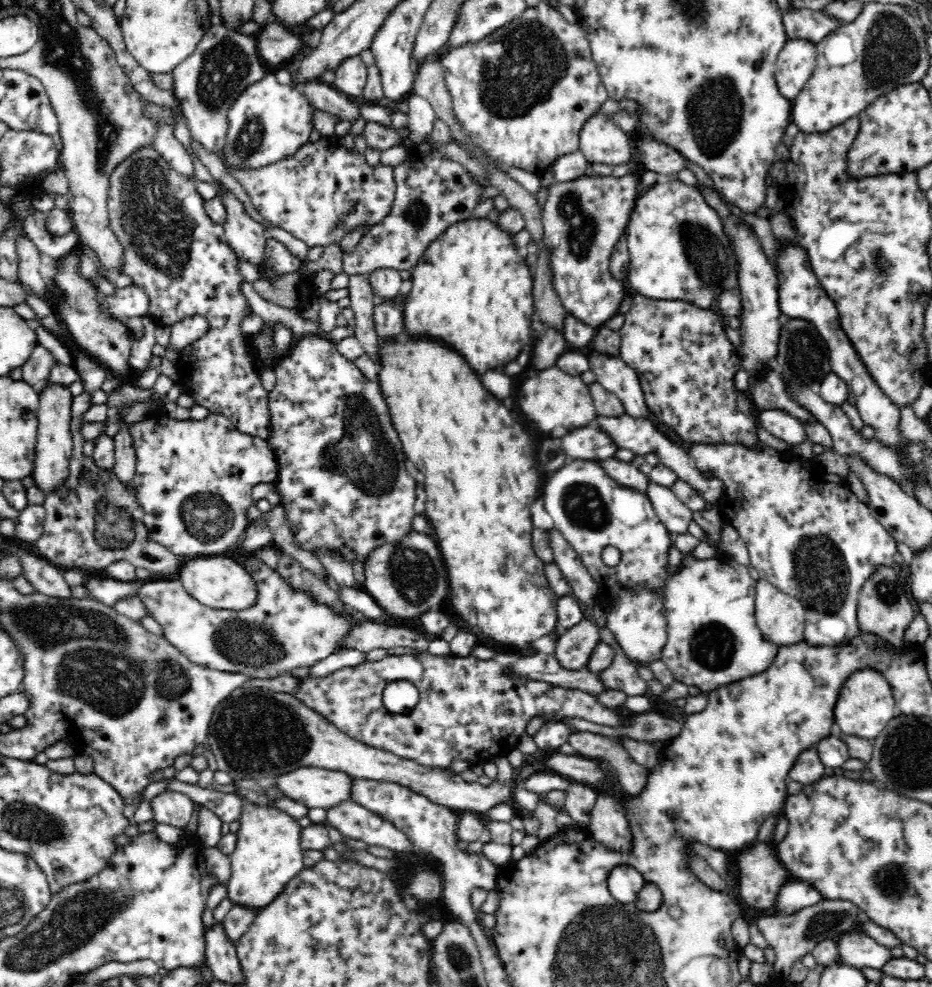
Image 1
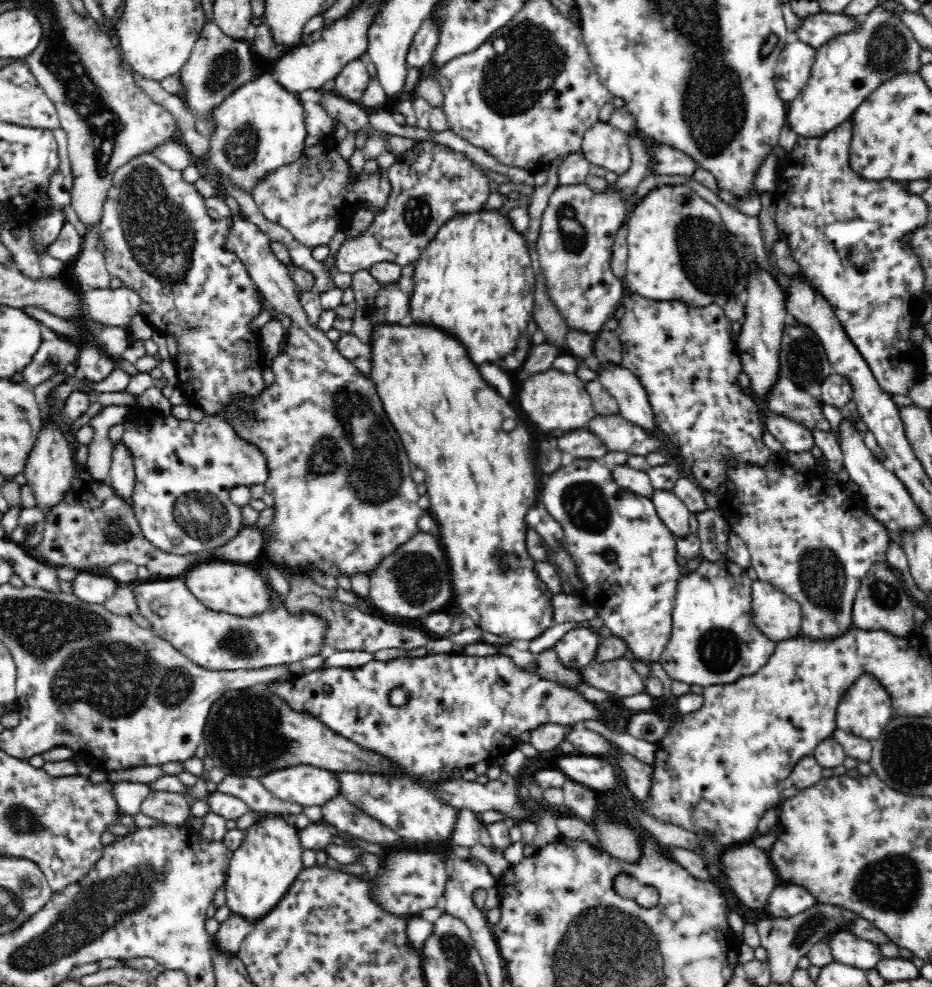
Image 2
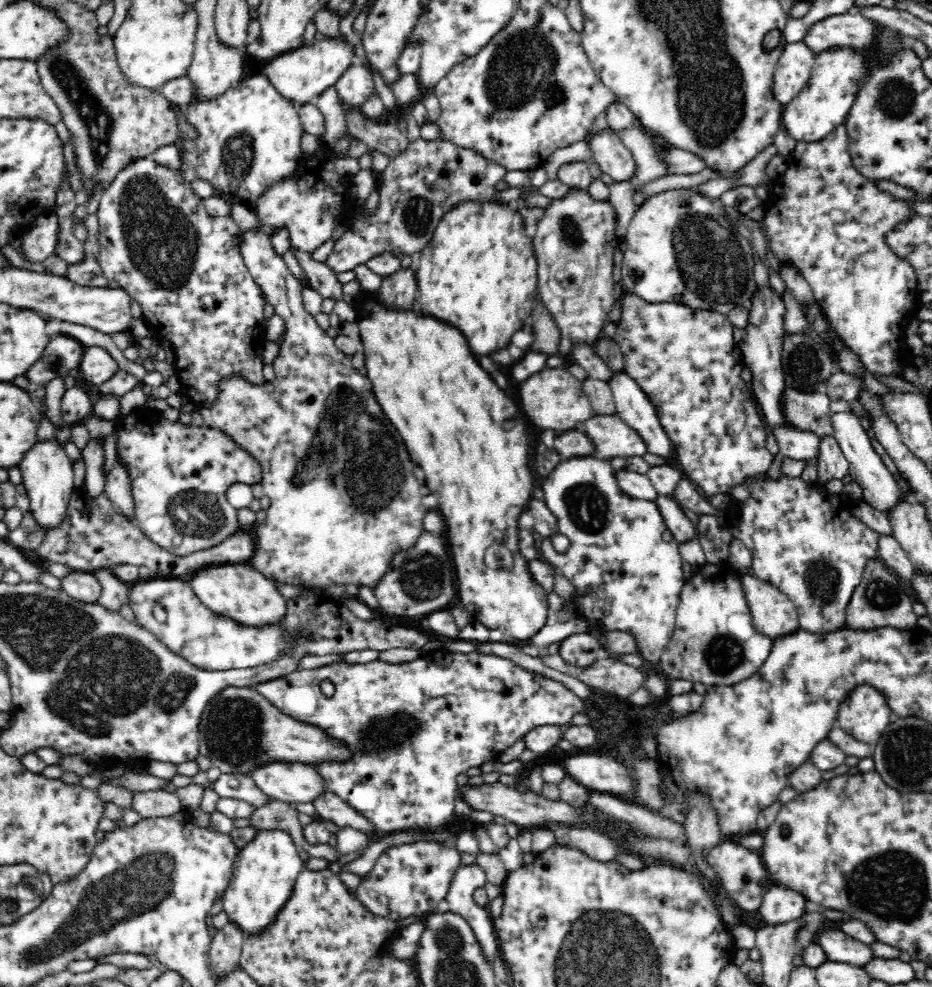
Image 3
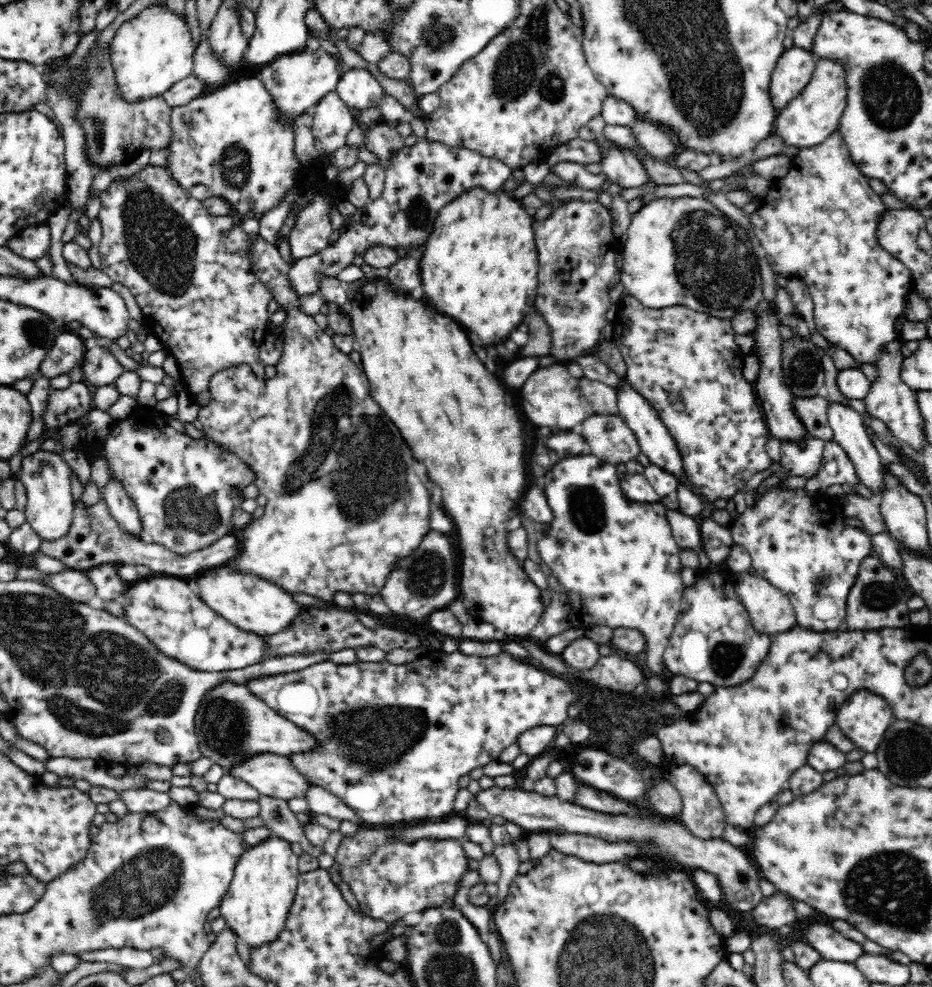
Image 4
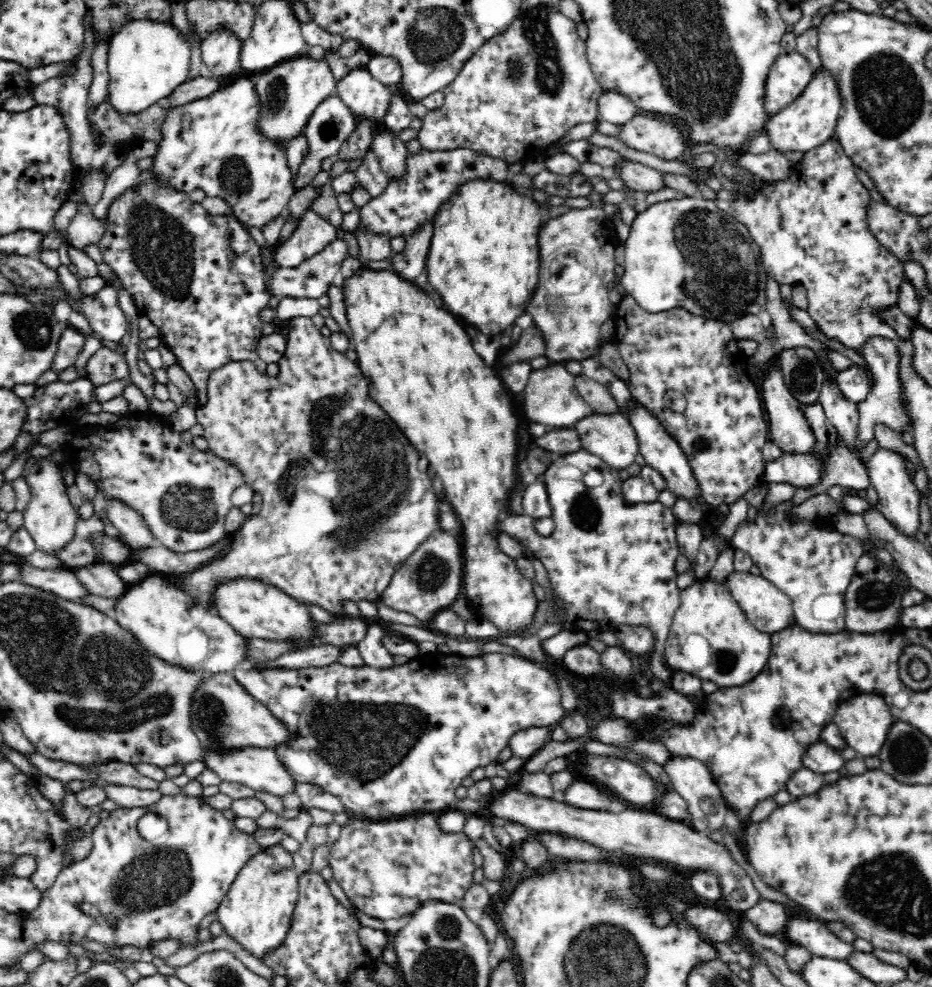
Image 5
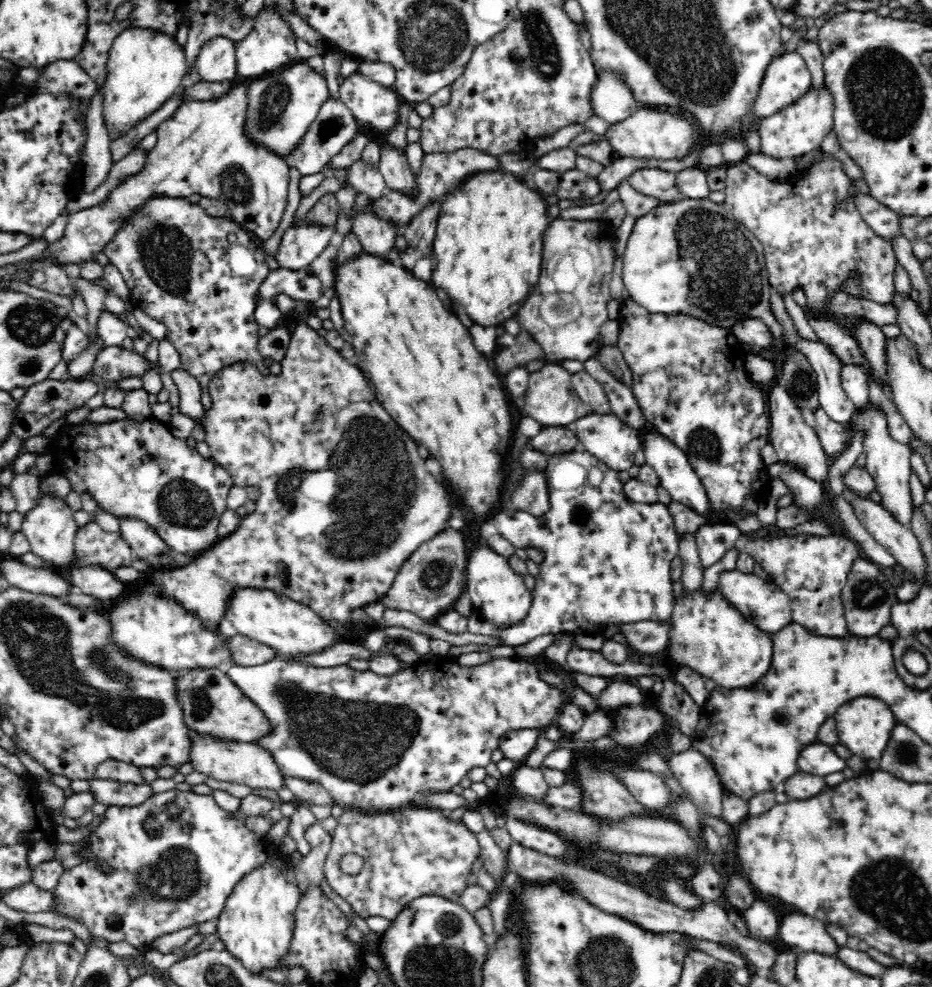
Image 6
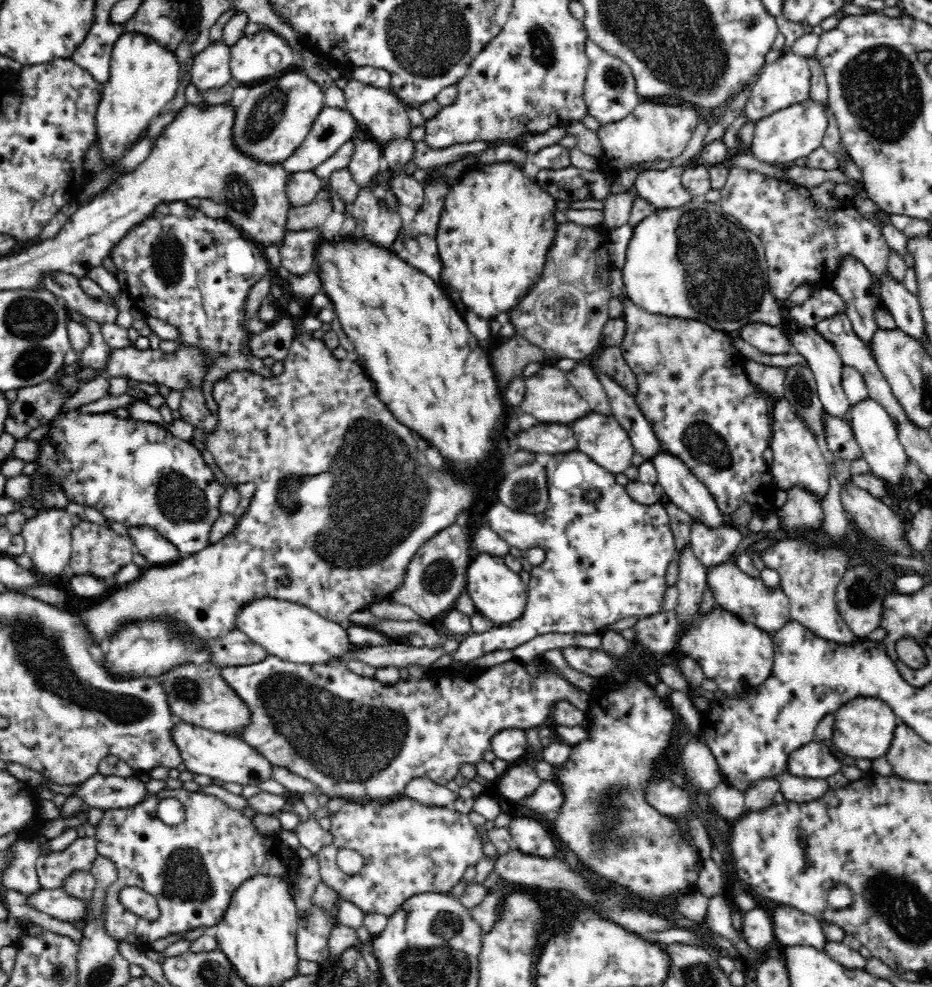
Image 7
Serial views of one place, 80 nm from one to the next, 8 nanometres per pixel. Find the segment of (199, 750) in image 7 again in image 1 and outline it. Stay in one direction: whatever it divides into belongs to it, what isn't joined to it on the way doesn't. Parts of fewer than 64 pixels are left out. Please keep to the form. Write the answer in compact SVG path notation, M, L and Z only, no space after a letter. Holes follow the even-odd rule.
M302 767L273 779L289 799L308 808L329 808L352 801L353 776L325 768Z

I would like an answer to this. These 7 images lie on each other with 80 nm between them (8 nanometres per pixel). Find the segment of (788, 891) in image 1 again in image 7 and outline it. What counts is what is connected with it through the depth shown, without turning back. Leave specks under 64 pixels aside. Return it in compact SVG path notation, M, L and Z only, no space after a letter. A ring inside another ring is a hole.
M759 906L743 913L743 928L740 931L756 950L768 946L775 939L772 915Z

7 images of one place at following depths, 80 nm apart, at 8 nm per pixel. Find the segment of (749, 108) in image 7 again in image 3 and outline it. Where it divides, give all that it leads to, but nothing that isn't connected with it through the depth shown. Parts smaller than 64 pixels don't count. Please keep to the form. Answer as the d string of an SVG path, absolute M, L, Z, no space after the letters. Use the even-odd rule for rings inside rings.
M790 42L782 51L773 74L773 95L785 106L806 86L816 53L804 42Z

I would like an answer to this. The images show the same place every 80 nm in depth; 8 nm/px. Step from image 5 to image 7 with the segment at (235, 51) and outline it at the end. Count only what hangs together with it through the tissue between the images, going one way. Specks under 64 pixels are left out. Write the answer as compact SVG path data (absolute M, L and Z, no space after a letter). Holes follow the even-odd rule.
M224 40L212 41L194 56L191 82L199 90L210 90L234 83L230 68L231 46L232 44L228 45Z

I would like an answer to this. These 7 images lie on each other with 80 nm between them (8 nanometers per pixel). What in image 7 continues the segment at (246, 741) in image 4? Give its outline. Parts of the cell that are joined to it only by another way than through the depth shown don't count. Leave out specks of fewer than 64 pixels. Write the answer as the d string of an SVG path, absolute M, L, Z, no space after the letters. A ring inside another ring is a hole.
M212 661L204 664L184 664L174 670L170 670L159 677L168 695L171 711L184 724L192 724L198 728L206 728L218 734L224 734L232 738L243 739L246 728L252 724L251 712L248 705L236 694L231 686L222 677L222 669Z

